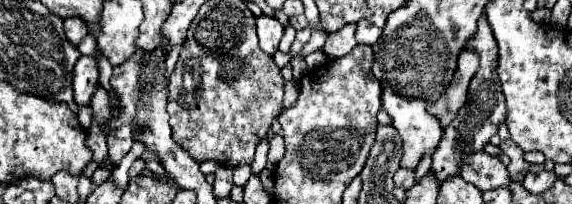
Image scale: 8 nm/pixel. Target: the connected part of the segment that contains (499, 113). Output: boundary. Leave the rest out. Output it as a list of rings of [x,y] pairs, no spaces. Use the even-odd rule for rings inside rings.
[[[484,16],[478,22],[478,32],[474,38],[468,42],[470,50],[478,50],[480,54],[480,70],[476,72],[476,78],[472,78],[472,86],[468,90],[468,102],[460,108],[460,114],[444,128],[442,140],[432,156],[432,176],[438,180],[438,184],[446,182],[452,176],[458,176],[462,166],[460,160],[466,160],[468,156],[484,150],[484,146],[490,142],[494,134],[498,134],[498,126],[506,120],[508,116],[508,106],[506,98],[502,94],[502,84],[498,78],[498,50],[496,50],[496,40],[492,38],[492,30],[488,22],[484,22]]]

